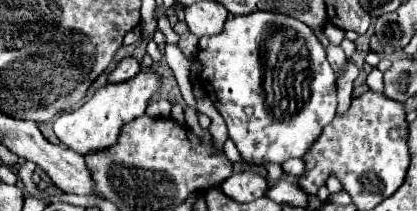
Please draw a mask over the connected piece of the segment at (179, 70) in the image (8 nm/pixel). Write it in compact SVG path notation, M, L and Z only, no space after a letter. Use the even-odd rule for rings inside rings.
M178 44L165 46L165 58L179 84L184 101L193 107L198 113L196 109L196 99L193 95L192 84L190 83L188 76L191 69L191 61L186 59L180 51Z

